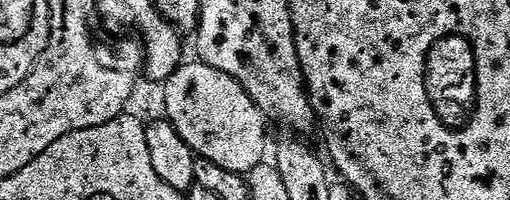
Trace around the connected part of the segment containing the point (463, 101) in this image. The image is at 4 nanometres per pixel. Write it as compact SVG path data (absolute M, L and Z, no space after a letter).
M447 35L442 40L438 41L437 44L433 46L430 50L430 56L427 58L427 74L426 74L426 92L430 98L431 108L437 112L438 120L442 123L444 129L449 130L462 130L466 127L471 130L471 121L474 118L475 111L478 107L478 75L476 64L478 63L478 58L475 52L475 46L472 44L471 40L465 38L462 35Z

